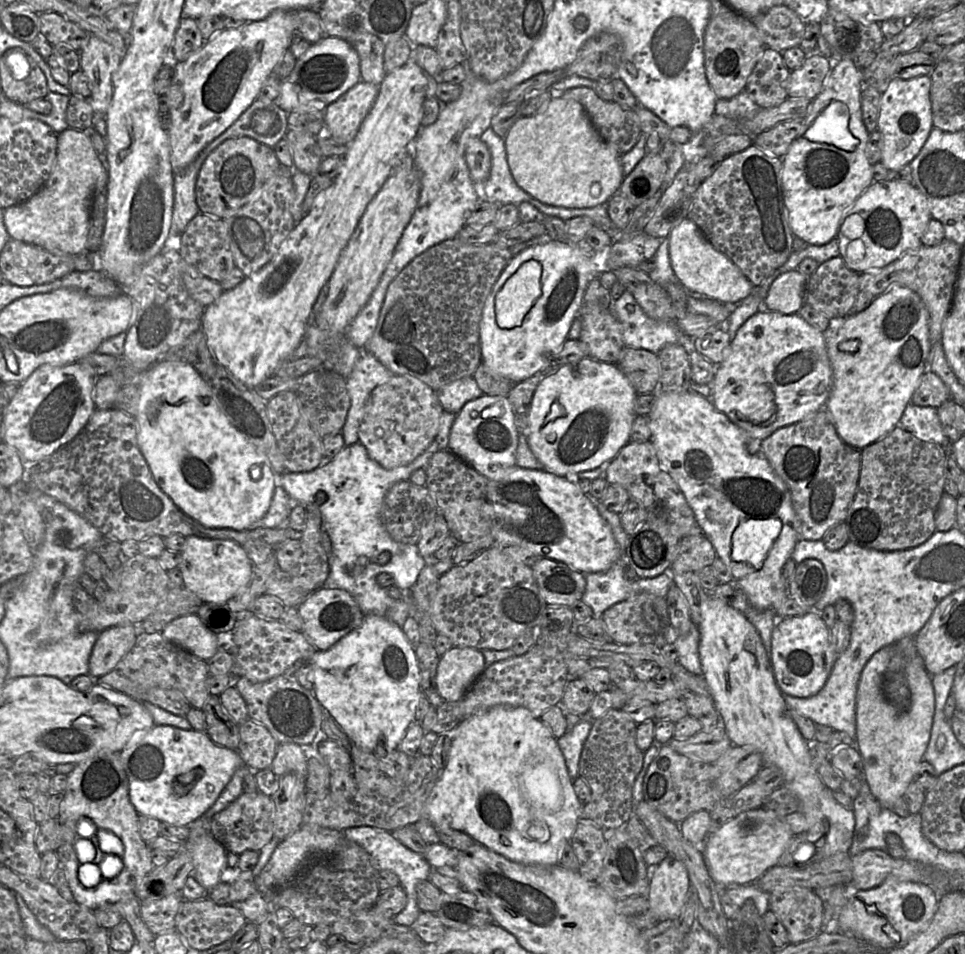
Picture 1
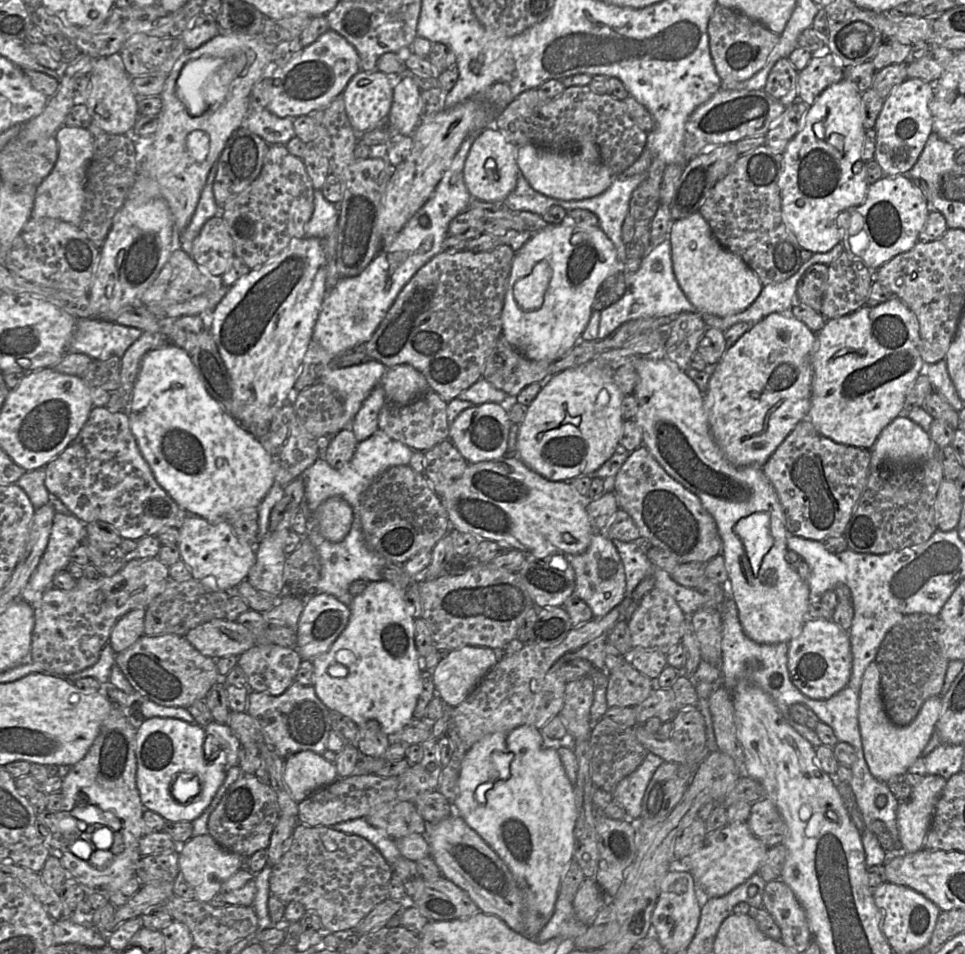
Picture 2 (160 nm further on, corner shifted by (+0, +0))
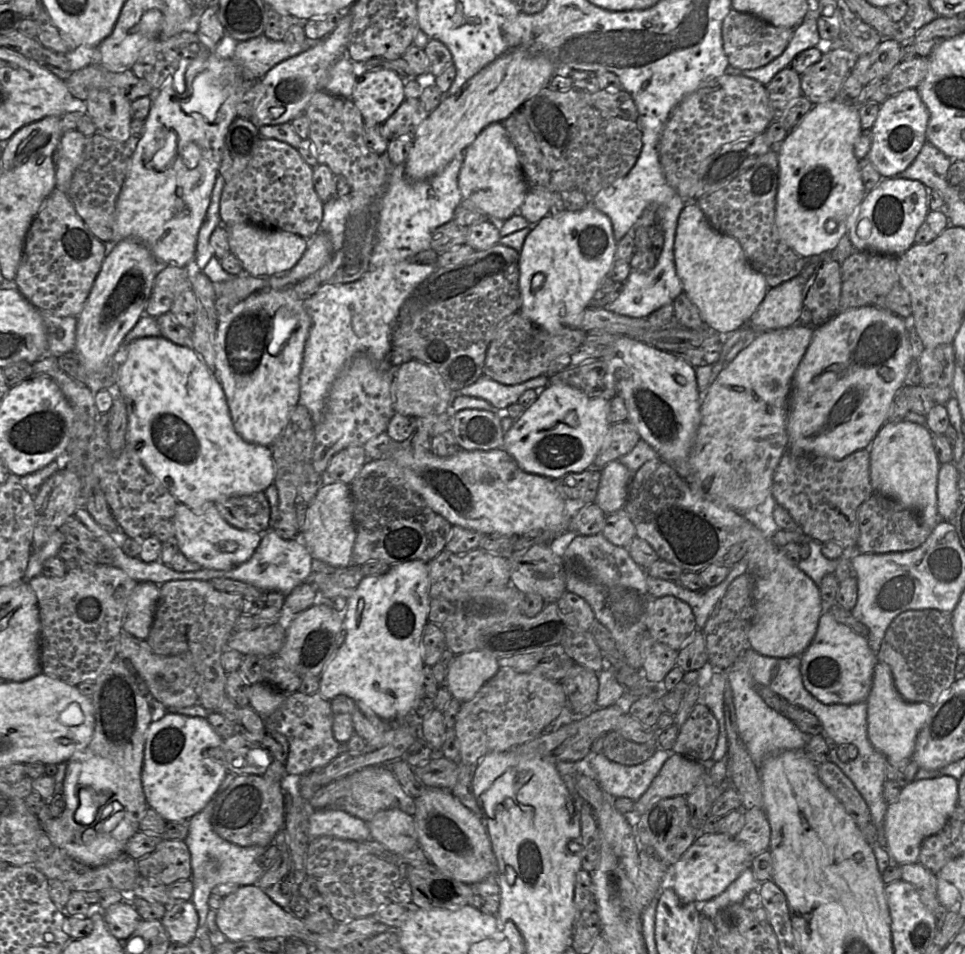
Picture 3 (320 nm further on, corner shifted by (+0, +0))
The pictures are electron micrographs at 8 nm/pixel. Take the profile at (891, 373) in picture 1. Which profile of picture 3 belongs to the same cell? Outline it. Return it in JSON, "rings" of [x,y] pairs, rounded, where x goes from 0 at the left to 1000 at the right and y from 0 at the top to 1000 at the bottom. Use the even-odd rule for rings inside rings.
{"rings":[[[907,320],[869,326],[854,340],[845,342],[840,358],[829,378],[821,398],[816,439],[818,472],[838,477],[854,478],[865,482],[870,482],[882,475],[895,470],[899,471],[902,474],[905,459],[918,443],[920,432],[927,413],[939,401],[940,388],[945,375],[946,366],[940,336],[921,325],[910,323]]]}

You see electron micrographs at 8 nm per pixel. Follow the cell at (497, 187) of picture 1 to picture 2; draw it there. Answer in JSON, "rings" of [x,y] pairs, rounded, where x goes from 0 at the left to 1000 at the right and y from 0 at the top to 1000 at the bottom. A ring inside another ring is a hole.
{"rings":[[[538,178],[535,197],[522,213],[531,221],[547,221],[562,226],[567,221],[565,217],[576,216],[578,210],[554,200]]]}

